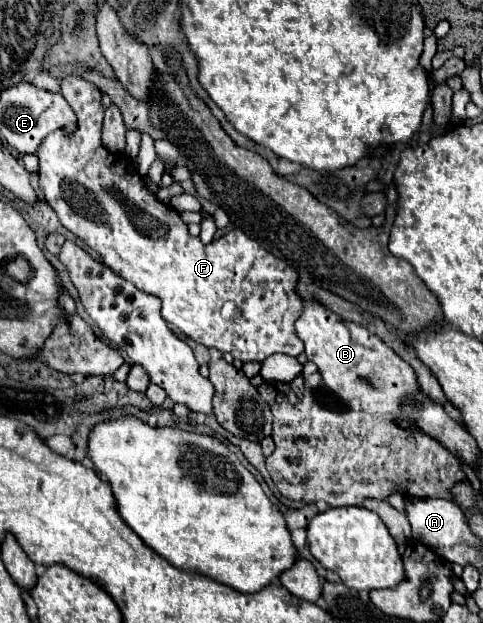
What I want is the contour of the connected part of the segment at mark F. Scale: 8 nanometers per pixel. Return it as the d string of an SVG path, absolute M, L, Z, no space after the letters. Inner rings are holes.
M75 74L61 78L59 88L77 116L77 128L71 136L67 136L63 130L51 132L35 156L39 158L41 196L57 212L61 224L91 246L121 278L133 282L133 286L139 290L161 298L165 322L173 324L195 342L229 352L241 362L263 362L275 352L299 356L301 340L295 336L293 328L293 322L301 314L301 298L295 294L295 284L299 282L295 268L269 254L239 228L233 228L223 238L207 246L199 238L191 236L179 212L171 206L167 208L145 188L145 182L135 172L133 162L125 154L113 154L103 148L101 122L105 106L101 102L99 88Z

